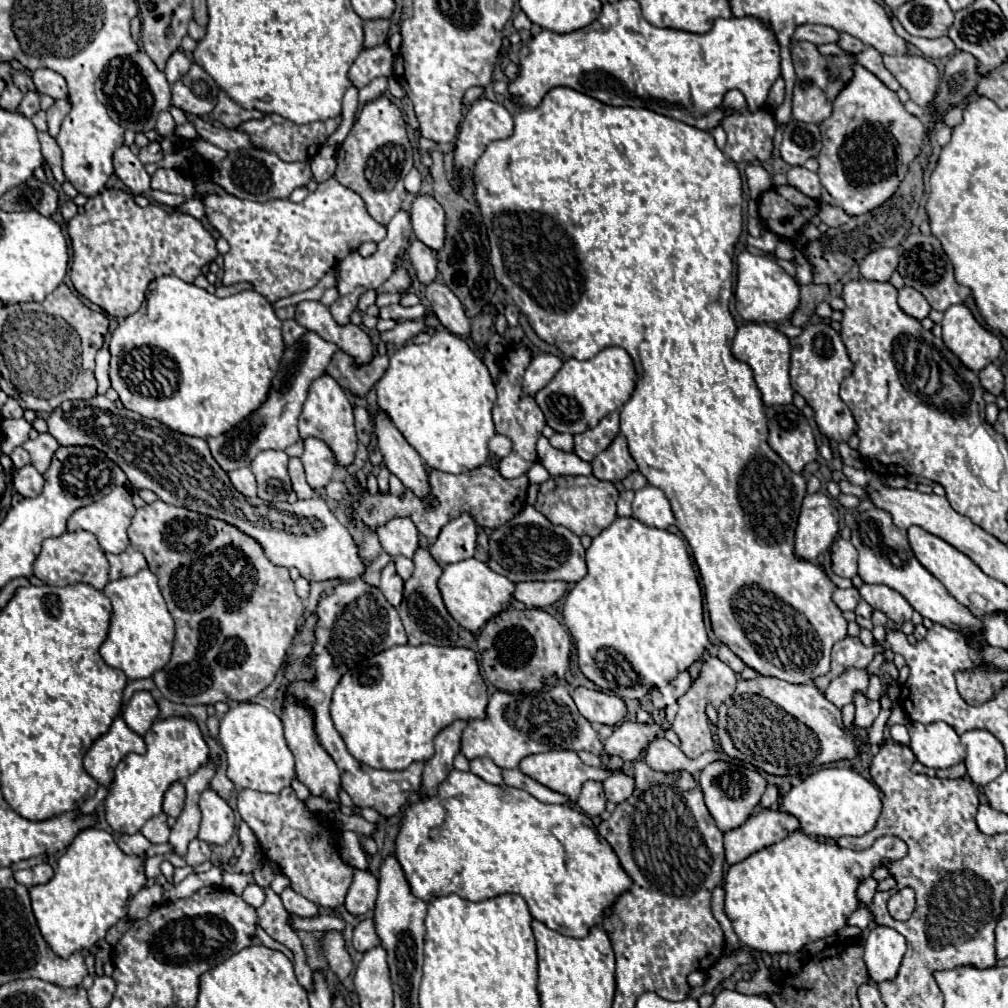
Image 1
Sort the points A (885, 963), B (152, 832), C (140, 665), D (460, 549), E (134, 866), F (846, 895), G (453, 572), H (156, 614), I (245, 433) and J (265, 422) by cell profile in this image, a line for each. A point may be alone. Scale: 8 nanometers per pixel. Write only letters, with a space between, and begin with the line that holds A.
A
B
C H
D
E
F
G
I J

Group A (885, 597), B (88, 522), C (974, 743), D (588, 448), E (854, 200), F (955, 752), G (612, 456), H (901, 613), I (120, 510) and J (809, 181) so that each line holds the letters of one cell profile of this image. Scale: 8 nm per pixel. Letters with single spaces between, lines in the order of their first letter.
A H
B I
C
D
E
F
G
J

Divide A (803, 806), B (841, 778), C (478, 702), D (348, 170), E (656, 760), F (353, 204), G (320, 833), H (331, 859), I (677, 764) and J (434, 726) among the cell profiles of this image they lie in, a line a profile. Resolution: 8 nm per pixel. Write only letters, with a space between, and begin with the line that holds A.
A B
C J
D
E I
F
G H

